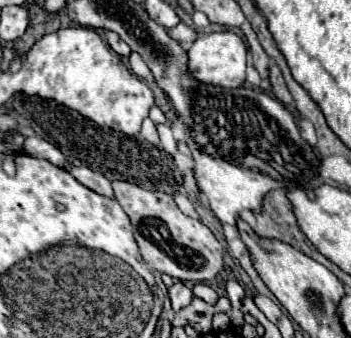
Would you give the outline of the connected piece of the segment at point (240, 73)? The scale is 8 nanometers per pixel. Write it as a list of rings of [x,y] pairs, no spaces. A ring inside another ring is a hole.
[[[231,31],[199,35],[191,49],[187,51],[187,67],[189,75],[193,75],[201,83],[217,85],[217,87],[241,87],[245,83],[247,69],[247,49],[241,37]]]

